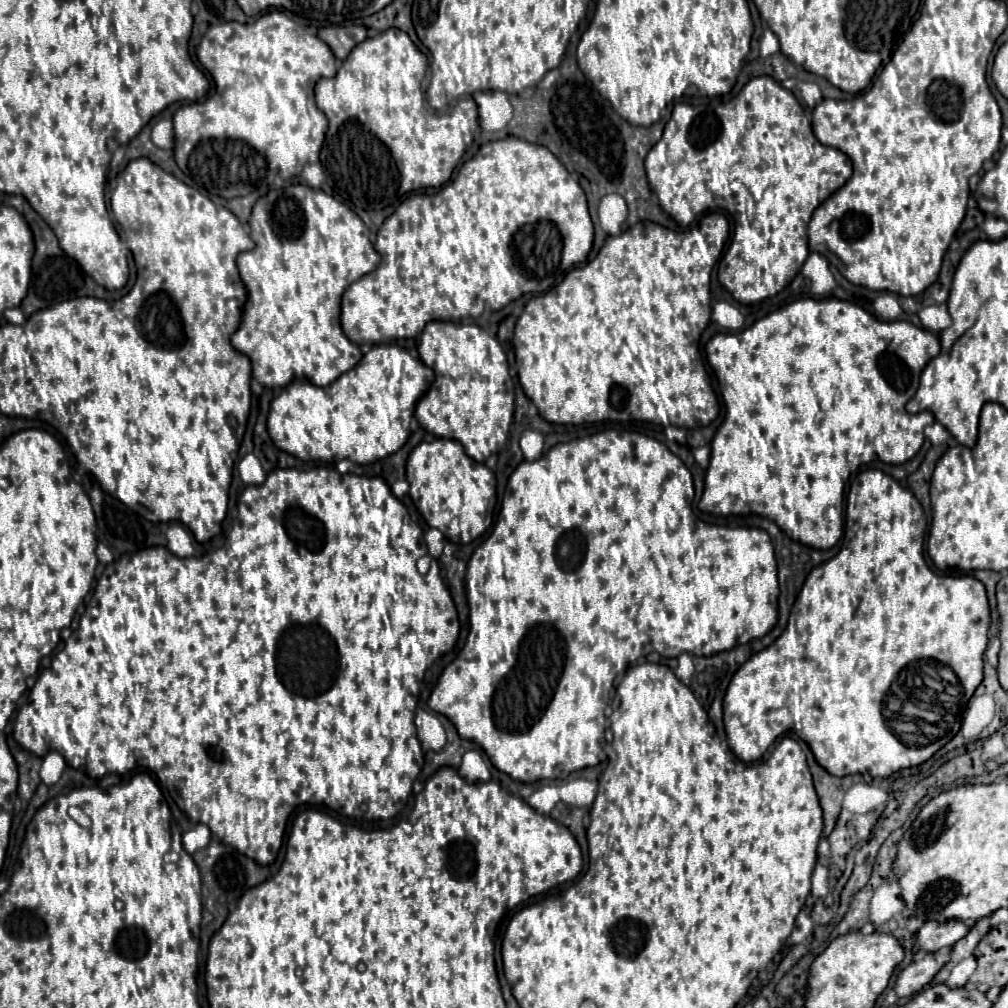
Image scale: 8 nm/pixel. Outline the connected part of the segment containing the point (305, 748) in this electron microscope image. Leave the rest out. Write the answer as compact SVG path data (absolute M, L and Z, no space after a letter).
M317 466L313 470L273 470L267 480L261 486L247 486L241 494L238 502L238 516L232 525L229 540L223 548L205 554L201 558L177 558L173 556L167 548L157 546L157 548L149 548L149 550L141 550L137 554L123 556L119 558L113 566L115 572L111 576L101 576L95 592L87 604L85 614L79 620L79 628L75 634L71 634L65 640L65 646L61 652L57 652L51 660L51 664L43 670L43 674L37 678L35 686L29 692L29 702L21 706L21 710L17 712L15 718L15 740L29 752L37 754L37 756L45 756L47 752L55 750L61 752L61 756L67 760L67 764L75 770L85 770L91 778L101 778L105 774L127 774L127 772L135 772L135 770L149 770L157 782L161 786L165 786L171 794L171 798L175 800L175 804L179 804L179 810L183 810L191 822L195 824L207 824L209 830L225 844L229 844L231 848L235 848L237 852L249 856L251 860L255 860L259 866L267 866L273 864L281 844L283 844L286 828L288 827L289 818L295 812L295 808L309 804L309 806L325 806L337 814L345 814L349 818L363 818L363 820L391 820L395 818L409 802L409 796L413 792L413 782L417 778L417 774L423 768L423 750L421 744L417 740L417 728L415 728L415 708L417 708L417 698L419 690L421 690L421 682L425 678L425 672L433 666L433 662L437 662L443 654L447 654L449 650L453 650L457 636L459 636L459 618L457 618L457 610L455 604L451 600L451 594L445 585L443 578L440 575L439 562L432 559L429 572L425 576L421 576L415 568L415 562L427 554L427 546L423 540L423 532L421 528L409 518L405 506L391 494L389 486L379 477L367 477L356 474L339 474L335 468L325 468L325 466Z

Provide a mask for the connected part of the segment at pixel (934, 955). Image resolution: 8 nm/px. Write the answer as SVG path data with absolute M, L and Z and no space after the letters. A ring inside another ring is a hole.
M953 946L941 948L937 952L927 952L923 956L919 956L919 960L915 960L913 964L909 964L897 978L895 982L895 990L901 998L913 996L917 992L923 990L923 986L927 986L933 976L949 962L951 958L951 950Z

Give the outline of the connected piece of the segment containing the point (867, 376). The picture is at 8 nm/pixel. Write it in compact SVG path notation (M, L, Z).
M803 298L797 300L769 316L765 316L763 320L755 322L751 328L745 328L737 334L717 334L715 338L711 338L705 346L705 356L707 362L711 364L719 388L721 388L721 396L725 402L725 420L719 426L713 442L711 442L711 462L707 468L707 476L705 476L705 492L703 498L699 502L699 510L701 512L709 512L713 516L737 516L737 514L759 514L765 518L771 518L789 538L817 548L817 550L827 550L833 548L844 535L843 520L843 490L845 490L845 482L856 473L862 464L866 464L871 458L879 458L887 464L903 464L907 460L911 460L923 446L925 436L923 436L923 428L927 424L933 424L935 418L931 412L921 412L921 414L905 414L905 402L911 400L919 388L919 376L921 370L927 366L929 360L933 360L941 350L939 338L923 328L913 326L911 322L881 322L879 318L875 318L873 314L865 312L863 308L851 304L851 302L843 302L837 298L829 298L829 300L815 300L815 298Z

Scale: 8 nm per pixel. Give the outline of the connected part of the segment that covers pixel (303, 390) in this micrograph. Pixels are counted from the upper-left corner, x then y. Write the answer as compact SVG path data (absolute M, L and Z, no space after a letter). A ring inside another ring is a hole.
M377 344L373 346L357 364L357 370L349 370L339 376L331 386L319 388L307 380L293 380L281 394L271 402L269 410L269 436L275 446L301 460L319 460L327 464L337 464L339 460L351 460L357 464L373 464L381 458L395 454L409 438L411 418L415 414L415 404L419 396L431 388L435 374L421 360L411 358L409 352L397 344Z

